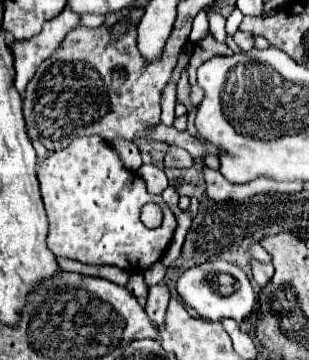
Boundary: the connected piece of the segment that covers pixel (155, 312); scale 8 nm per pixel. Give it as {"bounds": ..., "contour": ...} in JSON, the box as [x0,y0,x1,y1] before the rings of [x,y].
{"bounds":[146,284,170,328],"contour":[[[166,284],[150,286],[150,294],[148,294],[148,302],[146,302],[146,314],[156,324],[156,328],[164,326],[168,300],[170,300],[170,292],[168,292]]]}

